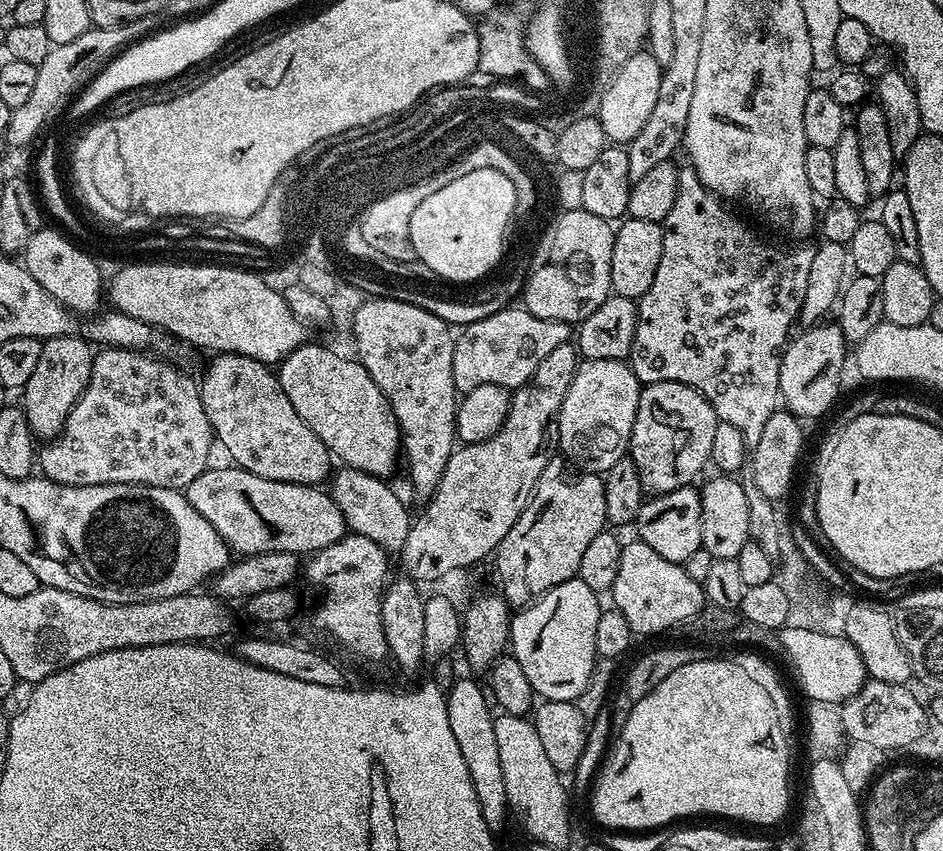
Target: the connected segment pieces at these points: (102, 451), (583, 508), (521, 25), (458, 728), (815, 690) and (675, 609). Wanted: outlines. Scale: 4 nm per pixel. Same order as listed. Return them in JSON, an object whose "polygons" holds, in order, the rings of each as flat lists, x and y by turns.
{"polygons":[[[104,348,103,350,97,351,92,358,92,373,90,374,90,382,86,386,86,390,78,398,78,402,74,406,74,410,70,410,70,414,66,418,66,422,62,426,60,435,55,437,51,442,45,443,38,452,38,468,41,473,48,474,53,468,50,479,59,484,69,484,70,486,98,486,99,484,149,484,150,486,162,486,163,488,174,488,177,490,187,489,190,482,194,482,194,478,198,478,198,474,208,471,210,467,210,461,208,461,208,455,212,452,212,444,214,448,214,433,210,422,206,418,206,410,202,406,202,398,200,397,200,386,195,379,191,380,186,373,183,372,183,367,177,366,175,363,169,362,163,358,157,358,155,355,147,352,135,352,129,348]],[[564,458,549,460,518,522,510,526,510,534,502,538,494,553,496,572,500,575,498,588,504,599,519,610,554,586,577,579,582,553,599,532,605,531,607,524,603,475,585,472]],[[501,2,485,13,478,22,480,33,480,54,477,69,498,80,519,80,531,91,544,92,550,86,547,72,538,65,526,46,526,29,533,11,533,5,526,2,507,4]],[[476,680,454,681,452,689,449,687,446,692,446,714,450,718,450,730,454,733,454,739,458,741,458,750,462,750,462,759,466,761,466,770,470,770,470,782,474,782,474,794,482,810,482,818,488,828,499,830,508,820,510,805,497,739,494,736,494,712,488,709,490,700,482,684,481,688]],[[779,629,780,648,788,655,796,676,800,679,800,688,809,701,832,702,843,705,864,684,866,673,862,654,854,650,854,646,846,637,831,637,827,634,816,633,814,630]],[[639,538,625,543,618,562,618,575,610,593,611,603,630,622,630,630,637,637,656,636,675,624,691,621,705,606,704,585,694,582,686,574,683,564,675,564,657,554]]]}

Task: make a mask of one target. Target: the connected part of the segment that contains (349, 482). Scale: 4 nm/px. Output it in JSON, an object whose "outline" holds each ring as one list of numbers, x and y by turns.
{"outline":[[347,466,339,470,340,473,337,471,331,477,330,495,338,510,342,510,349,529,355,535,370,538,370,542,378,542,378,546,389,554,399,553,413,522,413,517,408,516,408,508,400,501,399,494,388,485,387,479]]}

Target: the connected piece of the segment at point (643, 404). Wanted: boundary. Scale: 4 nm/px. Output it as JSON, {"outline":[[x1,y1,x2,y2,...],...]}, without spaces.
{"outline":[[678,382,646,384,640,389,640,401,634,418,634,430,630,434,627,455,638,466,638,478,642,478,645,493,659,494,691,485,692,479,710,461,710,446,714,439,714,426,718,423,716,411,697,388]]}

